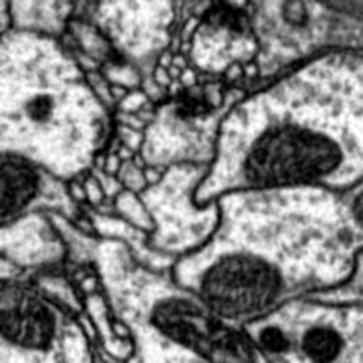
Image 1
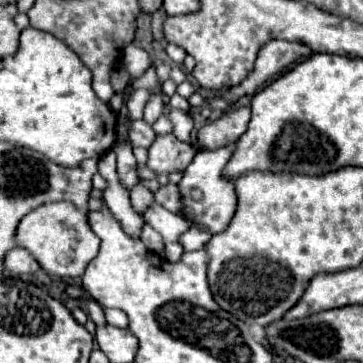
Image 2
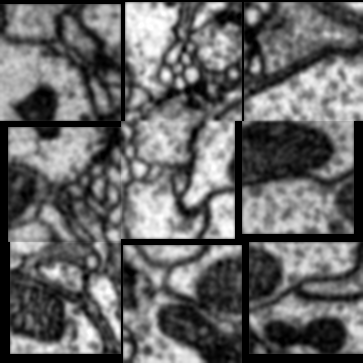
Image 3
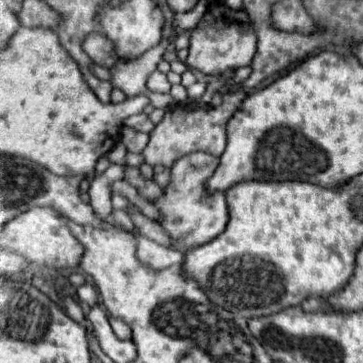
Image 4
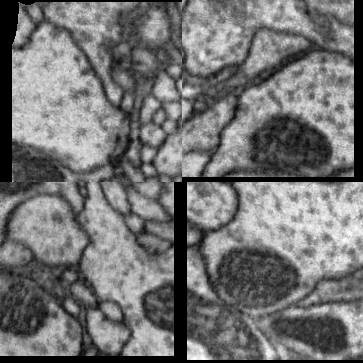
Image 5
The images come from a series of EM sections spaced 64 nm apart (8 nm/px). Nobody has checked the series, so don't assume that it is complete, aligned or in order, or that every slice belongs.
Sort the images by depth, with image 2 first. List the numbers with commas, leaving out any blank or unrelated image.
2, 5, 4, 1, 3

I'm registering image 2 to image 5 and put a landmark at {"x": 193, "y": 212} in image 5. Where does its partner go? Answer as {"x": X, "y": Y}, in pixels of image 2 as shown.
{"x": 189, "y": 218}

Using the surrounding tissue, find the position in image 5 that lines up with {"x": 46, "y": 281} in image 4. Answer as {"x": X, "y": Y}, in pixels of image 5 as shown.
{"x": 42, "y": 275}

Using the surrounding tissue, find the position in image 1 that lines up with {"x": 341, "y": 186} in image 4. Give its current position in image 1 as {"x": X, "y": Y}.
{"x": 350, "y": 183}

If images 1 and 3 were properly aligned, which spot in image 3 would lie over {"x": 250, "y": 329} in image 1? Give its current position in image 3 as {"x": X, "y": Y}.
{"x": 256, "y": 319}

